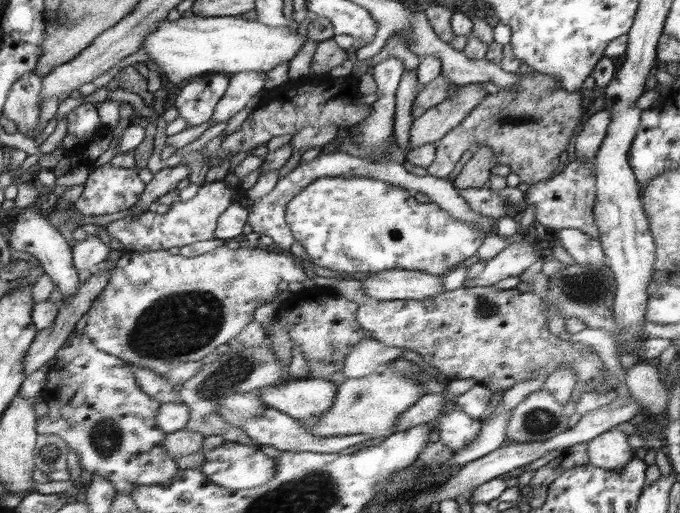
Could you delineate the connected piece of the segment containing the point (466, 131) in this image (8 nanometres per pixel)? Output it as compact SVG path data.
M514 73L518 75L516 86L500 88L497 94L483 97L470 115L435 143L438 150L434 162L426 168L428 175L448 179L462 154L472 146L482 144L495 152L497 164L509 166L521 182L531 185L552 177L560 164L560 152L566 150L570 138L575 138L574 130L580 124L578 120L582 120L582 94L567 92L552 74Z

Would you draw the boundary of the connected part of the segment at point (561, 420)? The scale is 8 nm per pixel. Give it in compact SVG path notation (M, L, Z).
M541 388L536 392L532 392L532 394L528 394L524 400L512 408L510 420L508 420L508 426L506 426L508 442L504 442L504 444L549 440L552 436L565 432L568 427L568 421L569 417L564 415L564 405L550 391Z

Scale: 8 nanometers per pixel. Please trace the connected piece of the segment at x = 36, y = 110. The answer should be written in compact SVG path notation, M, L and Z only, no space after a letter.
M36 73L20 76L11 89L3 115L15 122L17 130L23 135L32 134L38 128L41 113L42 77Z

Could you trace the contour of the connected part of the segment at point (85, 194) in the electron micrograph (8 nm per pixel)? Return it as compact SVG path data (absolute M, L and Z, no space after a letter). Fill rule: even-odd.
M104 165L92 168L73 207L86 216L102 216L135 206L146 186L136 176L136 171L136 168Z

